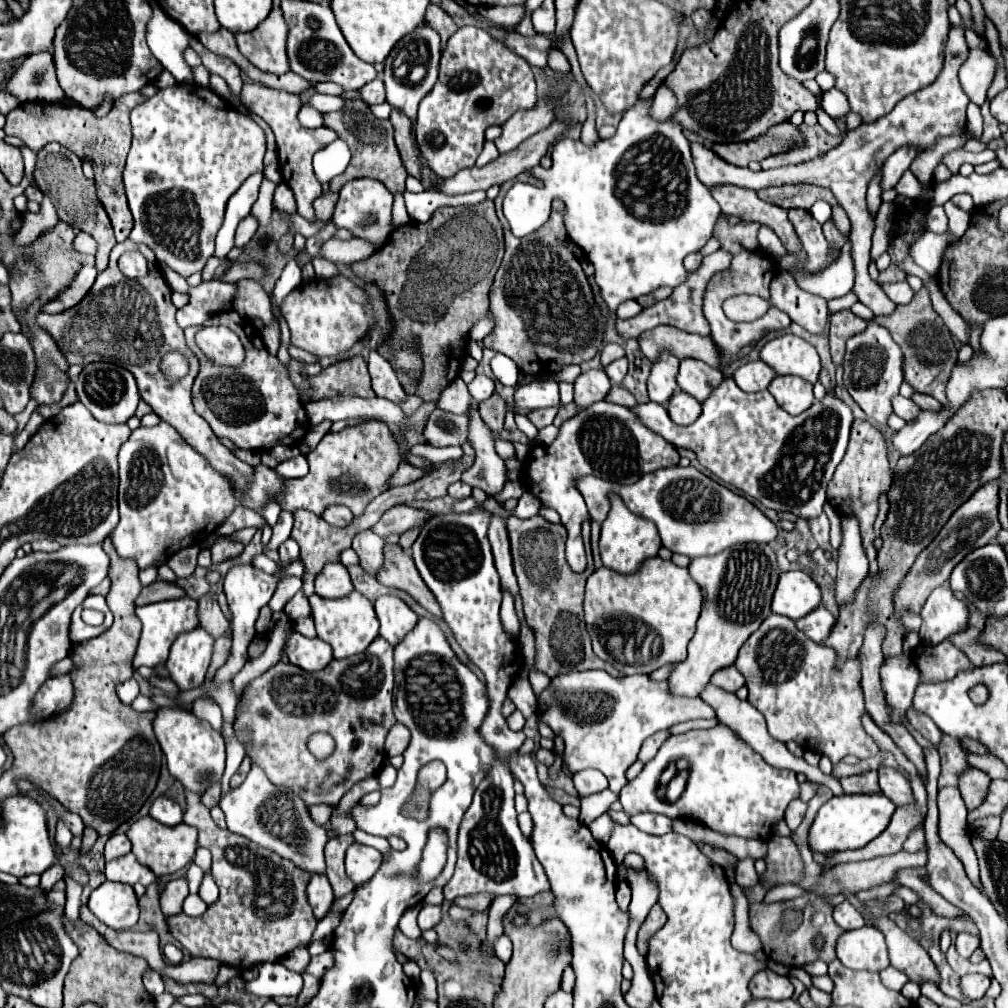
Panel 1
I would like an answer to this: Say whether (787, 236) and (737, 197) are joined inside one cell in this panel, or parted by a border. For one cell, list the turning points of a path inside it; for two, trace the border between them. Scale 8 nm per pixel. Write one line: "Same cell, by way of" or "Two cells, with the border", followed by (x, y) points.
Same cell, by way of (763, 216)

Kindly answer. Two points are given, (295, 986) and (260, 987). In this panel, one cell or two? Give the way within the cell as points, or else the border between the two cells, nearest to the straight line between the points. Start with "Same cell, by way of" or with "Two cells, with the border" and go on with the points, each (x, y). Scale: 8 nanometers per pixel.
Same cell, by way of (278, 986)

